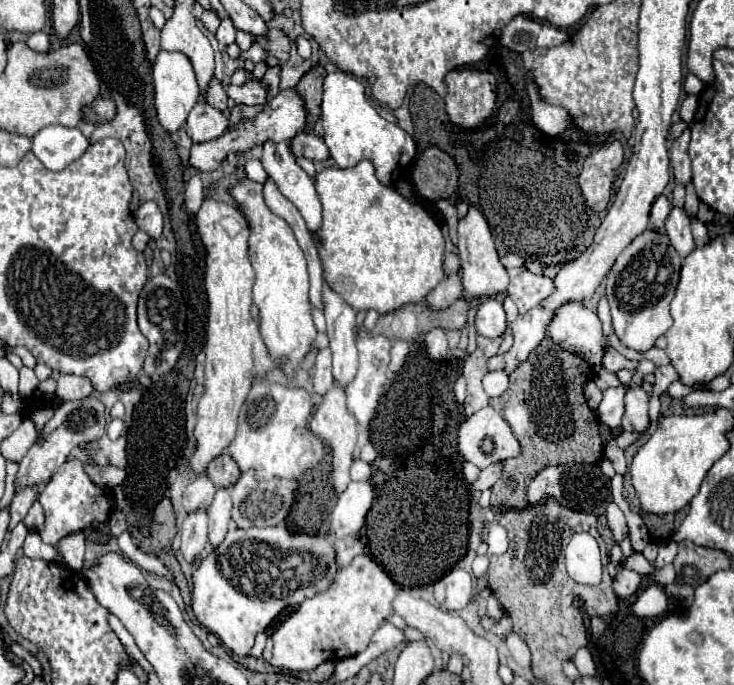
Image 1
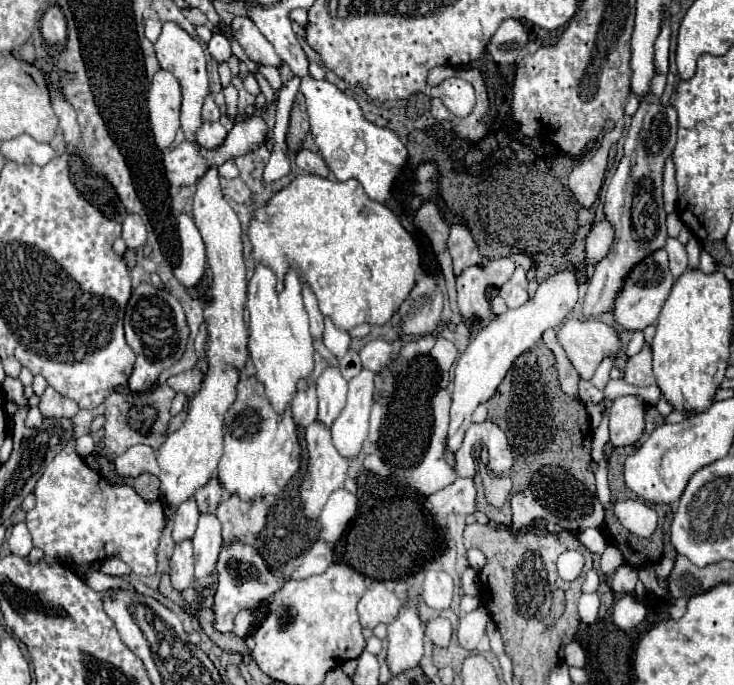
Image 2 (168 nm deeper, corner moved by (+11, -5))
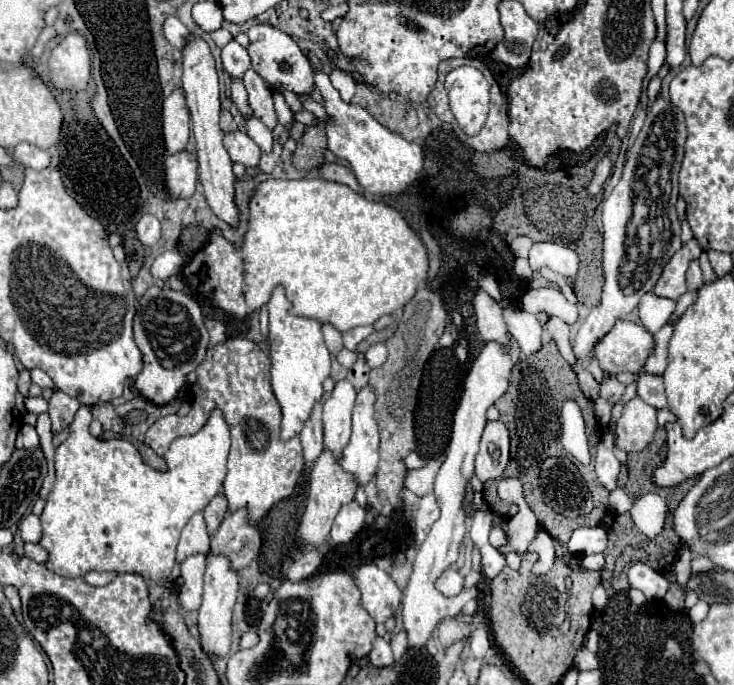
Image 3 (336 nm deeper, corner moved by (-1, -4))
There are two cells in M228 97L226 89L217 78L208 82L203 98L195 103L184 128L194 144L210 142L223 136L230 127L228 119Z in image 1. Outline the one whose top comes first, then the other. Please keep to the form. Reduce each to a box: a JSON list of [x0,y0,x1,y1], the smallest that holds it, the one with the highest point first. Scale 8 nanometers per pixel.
[[203,77,228,113],[184,98,230,144]]

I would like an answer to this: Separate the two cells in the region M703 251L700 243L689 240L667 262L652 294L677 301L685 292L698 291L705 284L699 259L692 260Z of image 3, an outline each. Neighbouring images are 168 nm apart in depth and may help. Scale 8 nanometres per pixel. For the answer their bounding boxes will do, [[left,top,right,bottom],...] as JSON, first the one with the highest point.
[[652,240,703,301],[685,259,705,292]]

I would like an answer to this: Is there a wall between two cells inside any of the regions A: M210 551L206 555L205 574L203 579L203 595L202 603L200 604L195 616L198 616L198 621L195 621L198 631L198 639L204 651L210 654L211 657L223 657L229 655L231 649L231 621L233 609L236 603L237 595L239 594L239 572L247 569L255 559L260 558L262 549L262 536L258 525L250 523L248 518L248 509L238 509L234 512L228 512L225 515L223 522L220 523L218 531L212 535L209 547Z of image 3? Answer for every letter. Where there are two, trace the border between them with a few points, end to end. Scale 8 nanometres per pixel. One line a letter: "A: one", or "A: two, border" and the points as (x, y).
A: two, border (210, 551), (222, 552), (228, 558), (231, 566), (238, 572)

